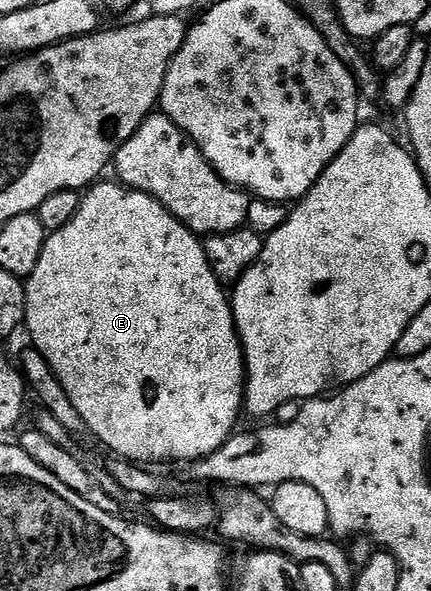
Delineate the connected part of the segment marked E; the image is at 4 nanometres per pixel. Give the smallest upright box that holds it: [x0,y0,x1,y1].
[24,181,245,465]

